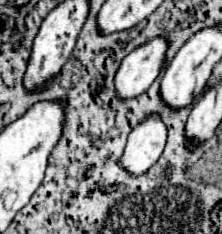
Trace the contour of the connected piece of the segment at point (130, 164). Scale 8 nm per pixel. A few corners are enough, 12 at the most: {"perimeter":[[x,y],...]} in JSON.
{"perimeter":[[158,113],[130,131],[122,167],[146,173],[162,155],[168,131]]}

